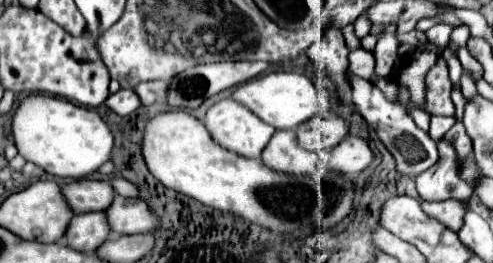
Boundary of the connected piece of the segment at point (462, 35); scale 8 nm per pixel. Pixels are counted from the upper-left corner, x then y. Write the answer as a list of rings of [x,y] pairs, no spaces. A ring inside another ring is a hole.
[[[466,25],[456,27],[456,29],[452,31],[452,35],[450,35],[450,41],[448,41],[448,49],[450,49],[450,53],[456,55],[456,51],[458,51],[462,45],[466,45],[468,37],[470,37],[470,33],[468,33],[468,27],[466,27]]]

